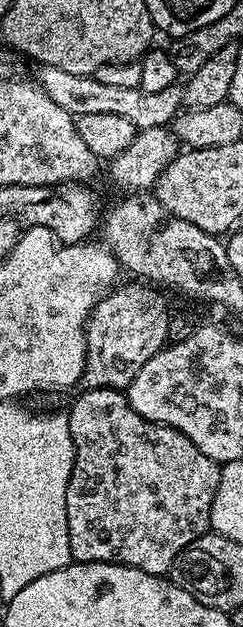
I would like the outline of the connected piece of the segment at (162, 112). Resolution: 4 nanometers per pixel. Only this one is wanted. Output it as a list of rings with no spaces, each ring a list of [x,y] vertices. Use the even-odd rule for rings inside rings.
[[[41,66],[39,70],[40,88],[73,117],[86,113],[114,113],[118,117],[126,117],[130,125],[145,131],[155,127],[168,127],[182,110],[182,91],[179,86],[161,89],[158,93],[146,93],[140,86],[134,89],[121,89],[118,85],[106,85],[103,81],[98,81],[95,75],[66,73],[66,69],[46,66]]]

